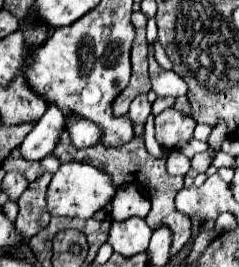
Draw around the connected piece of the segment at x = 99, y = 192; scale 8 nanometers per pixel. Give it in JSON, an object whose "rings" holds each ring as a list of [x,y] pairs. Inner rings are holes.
{"rings":[[[72,161],[72,163],[62,163],[60,169],[52,175],[52,181],[46,191],[46,205],[48,205],[50,215],[88,219],[98,209],[102,209],[114,197],[114,193],[116,193],[116,187],[112,185],[112,181],[106,173],[98,171],[92,165]]]}

